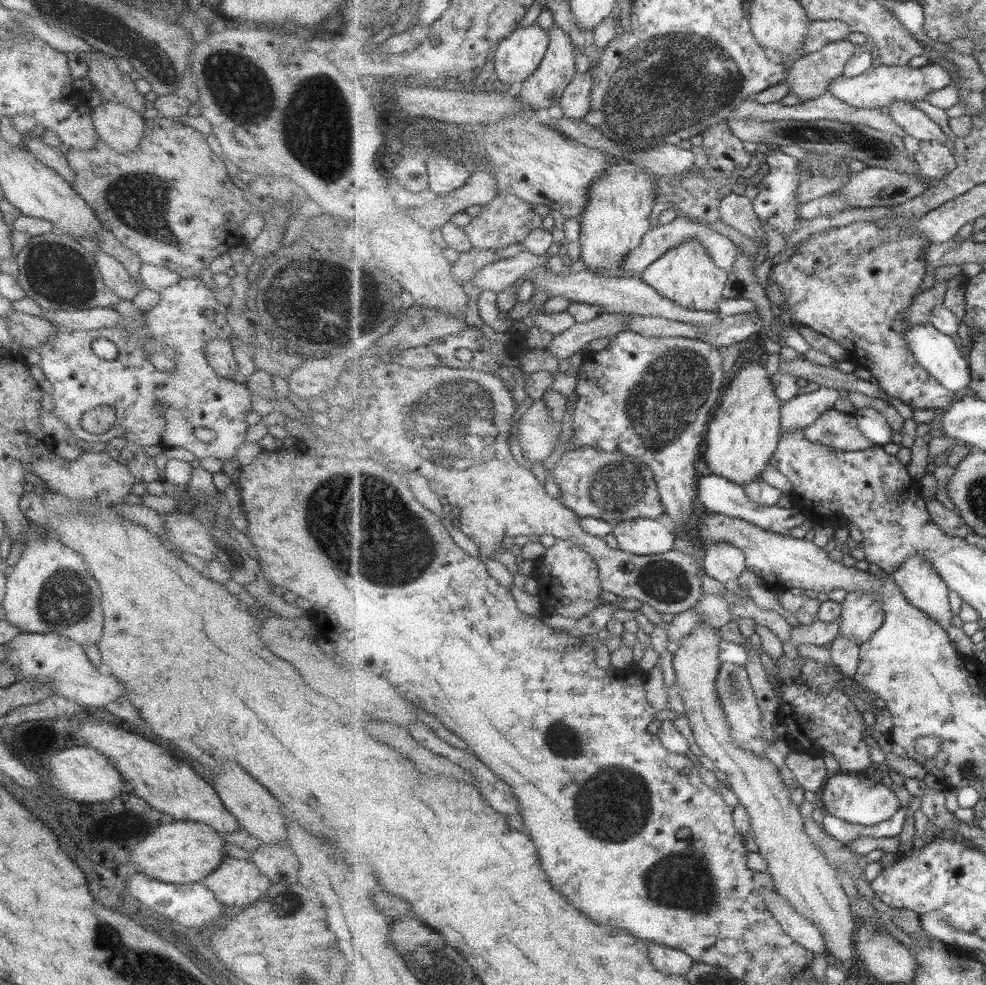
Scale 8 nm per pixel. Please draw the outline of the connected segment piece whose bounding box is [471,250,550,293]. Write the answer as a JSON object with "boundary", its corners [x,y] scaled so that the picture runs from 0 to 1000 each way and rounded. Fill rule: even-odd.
{"boundary":[[[532,254],[493,270],[480,281],[478,288],[482,288],[482,291],[489,294],[494,293],[505,297],[522,288],[526,282],[532,283],[532,280],[535,280],[542,272],[553,268],[557,261],[554,257],[546,259]]]}

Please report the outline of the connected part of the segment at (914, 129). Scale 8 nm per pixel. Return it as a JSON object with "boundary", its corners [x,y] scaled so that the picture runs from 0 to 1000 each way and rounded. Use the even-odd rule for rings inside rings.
{"boundary":[[[905,104],[901,108],[902,116],[915,128],[923,138],[933,144],[951,142],[960,147],[968,156],[969,141],[960,139],[954,128],[948,126],[936,112],[928,110],[924,105]]]}

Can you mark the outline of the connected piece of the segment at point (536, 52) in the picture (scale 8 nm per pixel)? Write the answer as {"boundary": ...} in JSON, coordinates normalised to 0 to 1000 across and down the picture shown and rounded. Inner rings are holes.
{"boundary":[[[544,22],[533,27],[524,27],[514,39],[508,41],[503,51],[501,78],[516,86],[520,83],[531,84],[550,66],[558,50],[558,43],[557,29],[549,28]]]}

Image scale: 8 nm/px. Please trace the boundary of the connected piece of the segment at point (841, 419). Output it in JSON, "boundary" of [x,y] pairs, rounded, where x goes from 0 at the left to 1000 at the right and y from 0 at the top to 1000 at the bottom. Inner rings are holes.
{"boundary":[[[847,415],[839,416],[815,440],[823,449],[844,453],[849,457],[875,458],[888,452],[875,441],[866,420]]]}

